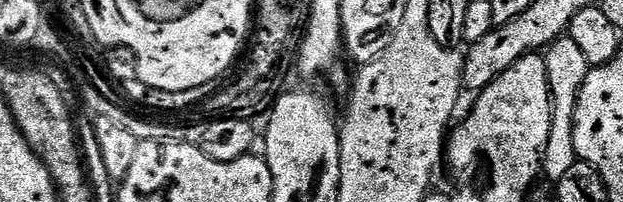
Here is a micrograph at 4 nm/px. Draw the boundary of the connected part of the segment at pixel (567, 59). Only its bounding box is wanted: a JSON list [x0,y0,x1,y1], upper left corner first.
[543,38,590,182]

